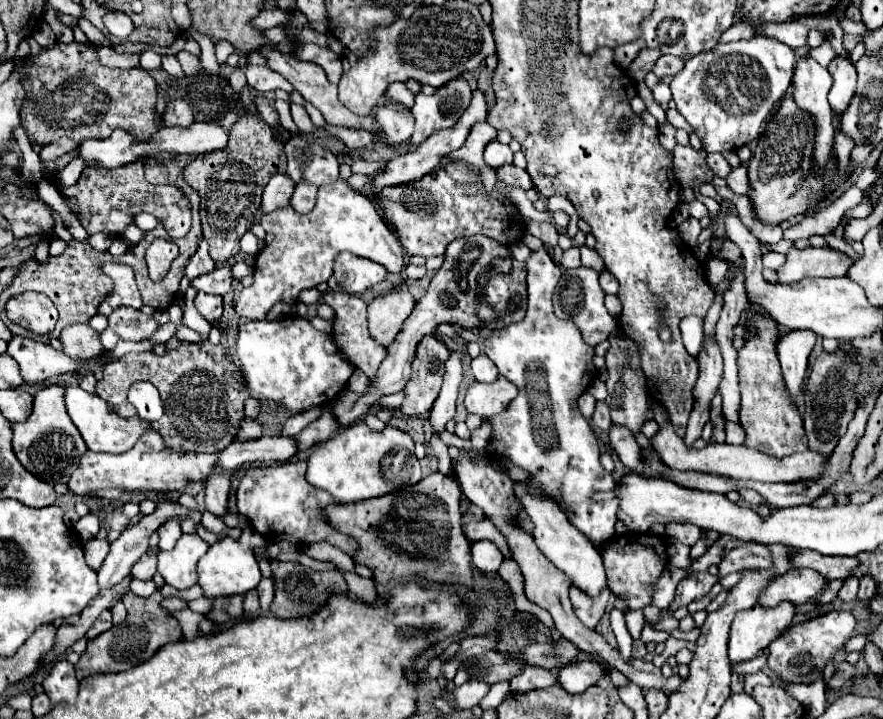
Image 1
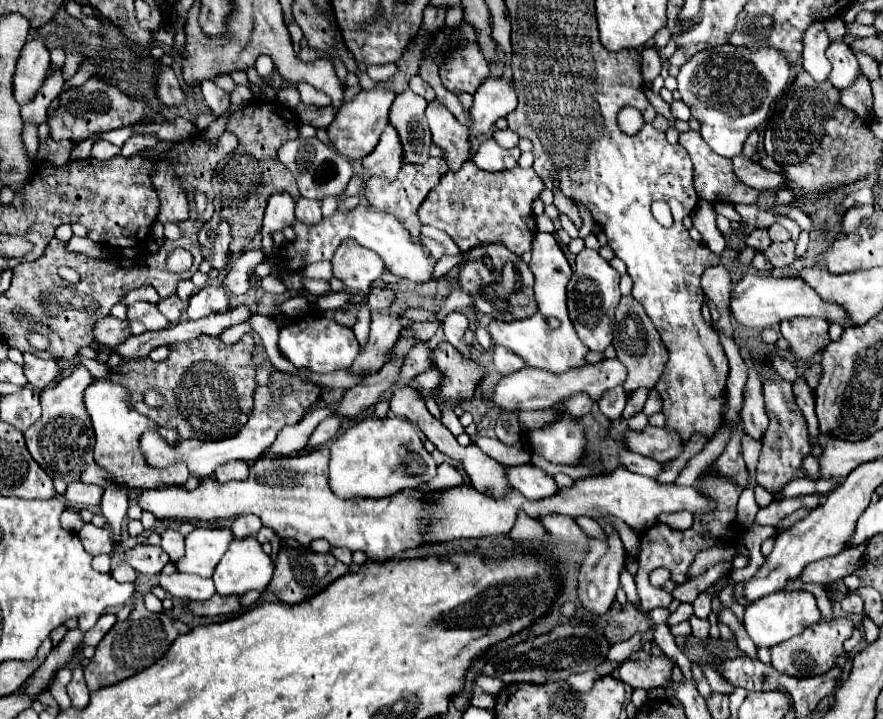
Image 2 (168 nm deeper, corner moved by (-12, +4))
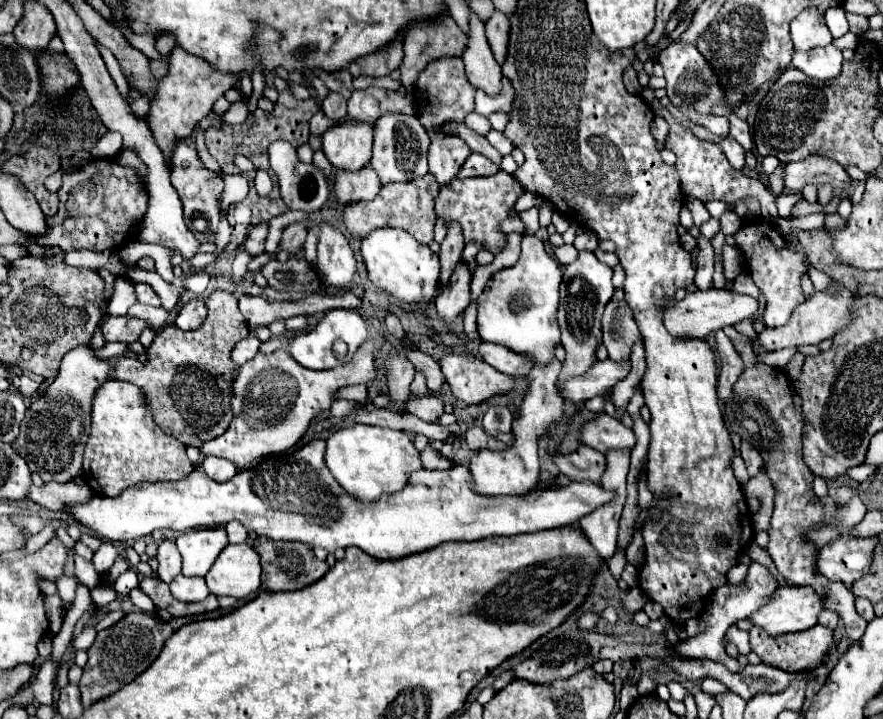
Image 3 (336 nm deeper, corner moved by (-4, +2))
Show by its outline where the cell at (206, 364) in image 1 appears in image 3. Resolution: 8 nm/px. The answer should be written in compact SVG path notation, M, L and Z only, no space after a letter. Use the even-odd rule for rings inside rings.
M215 289L207 299L207 319L197 331L181 331L175 325L167 325L155 335L149 347L147 363L139 363L133 357L119 357L113 369L113 377L135 383L149 399L149 407L157 425L171 437L185 445L201 447L209 439L225 433L231 421L231 383L235 379L235 367L229 361L229 353L247 331L247 321L237 309L237 299Z

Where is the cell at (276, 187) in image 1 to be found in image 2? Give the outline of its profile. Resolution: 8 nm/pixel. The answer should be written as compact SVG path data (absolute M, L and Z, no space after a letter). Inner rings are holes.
M277 191L273 197L269 197L267 209L265 209L265 219L263 219L263 253L269 259L275 251L275 243L271 239L273 231L281 231L283 227L289 227L295 219L295 199L287 191Z

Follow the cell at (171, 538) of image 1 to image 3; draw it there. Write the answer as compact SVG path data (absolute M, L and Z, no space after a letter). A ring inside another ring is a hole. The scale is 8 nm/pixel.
M161 541L157 549L157 561L159 561L157 575L161 581L171 583L181 573L181 555L173 541Z

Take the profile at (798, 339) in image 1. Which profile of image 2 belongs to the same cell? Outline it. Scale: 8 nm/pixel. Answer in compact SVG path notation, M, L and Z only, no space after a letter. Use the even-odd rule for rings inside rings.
M797 317L793 321L783 321L781 333L789 341L789 353L803 365L831 341L829 323L815 317Z

